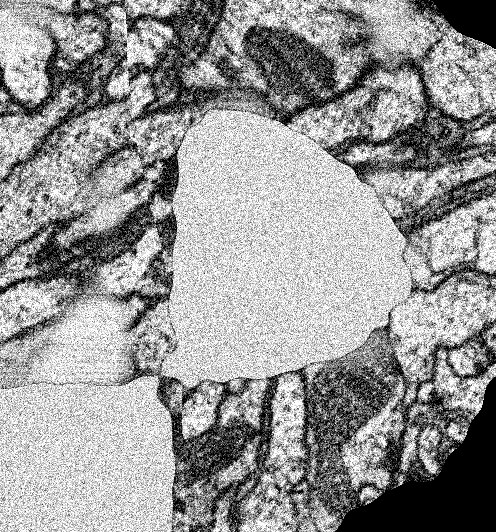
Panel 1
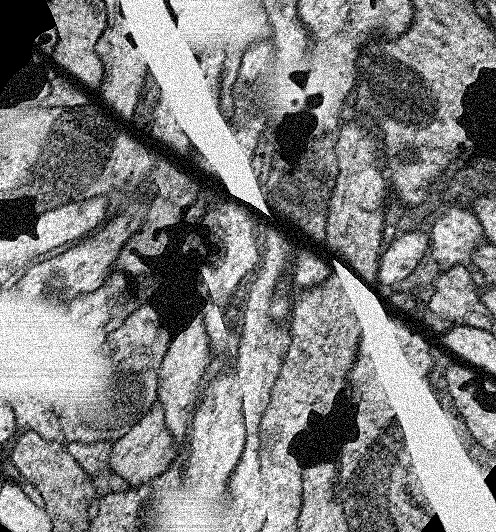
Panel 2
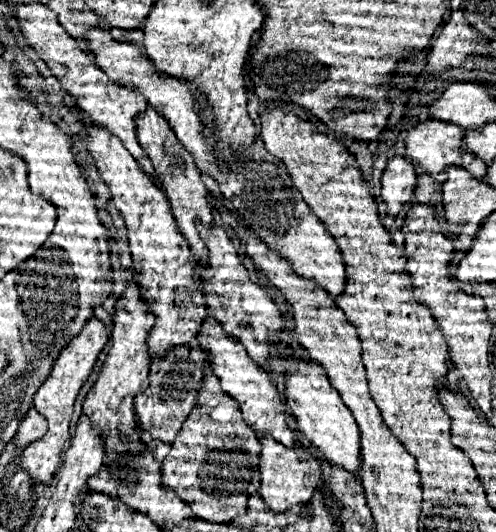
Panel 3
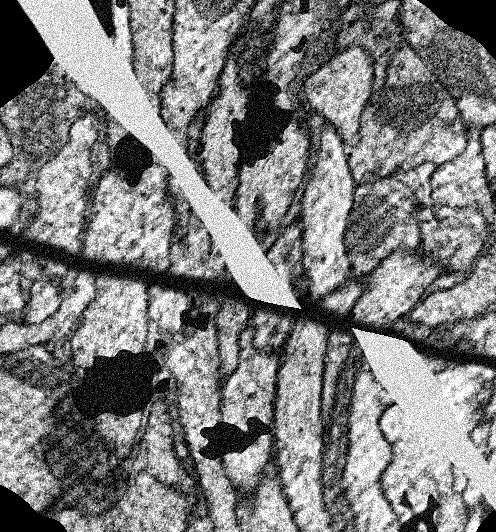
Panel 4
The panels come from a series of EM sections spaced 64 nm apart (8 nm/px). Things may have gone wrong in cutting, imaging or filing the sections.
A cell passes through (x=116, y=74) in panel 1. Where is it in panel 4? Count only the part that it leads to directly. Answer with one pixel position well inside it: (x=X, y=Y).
(x=45, y=296)

